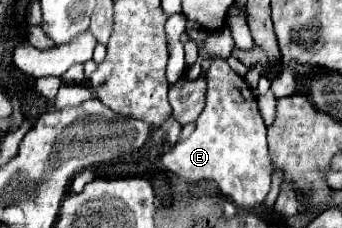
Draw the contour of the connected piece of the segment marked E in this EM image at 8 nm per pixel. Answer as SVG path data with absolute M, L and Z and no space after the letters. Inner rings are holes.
M219 56L211 58L207 82L207 104L197 118L195 132L167 150L161 156L161 162L165 168L189 182L217 182L219 190L239 208L255 208L265 200L273 174L267 126L259 114L255 94L249 84L229 68L227 60Z

